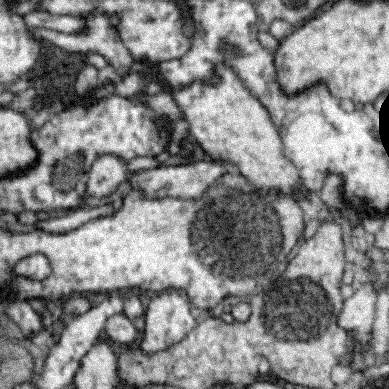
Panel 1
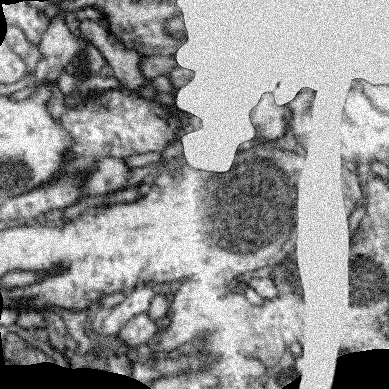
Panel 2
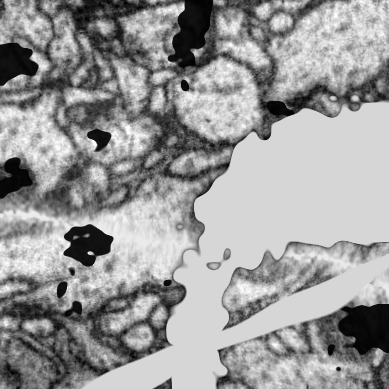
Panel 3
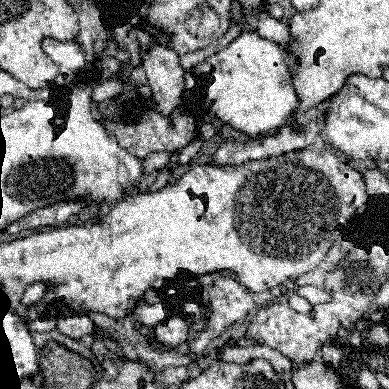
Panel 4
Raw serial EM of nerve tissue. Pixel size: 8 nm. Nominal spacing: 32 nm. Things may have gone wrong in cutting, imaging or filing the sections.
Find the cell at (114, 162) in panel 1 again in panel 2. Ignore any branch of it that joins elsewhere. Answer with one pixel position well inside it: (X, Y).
(111, 175)

